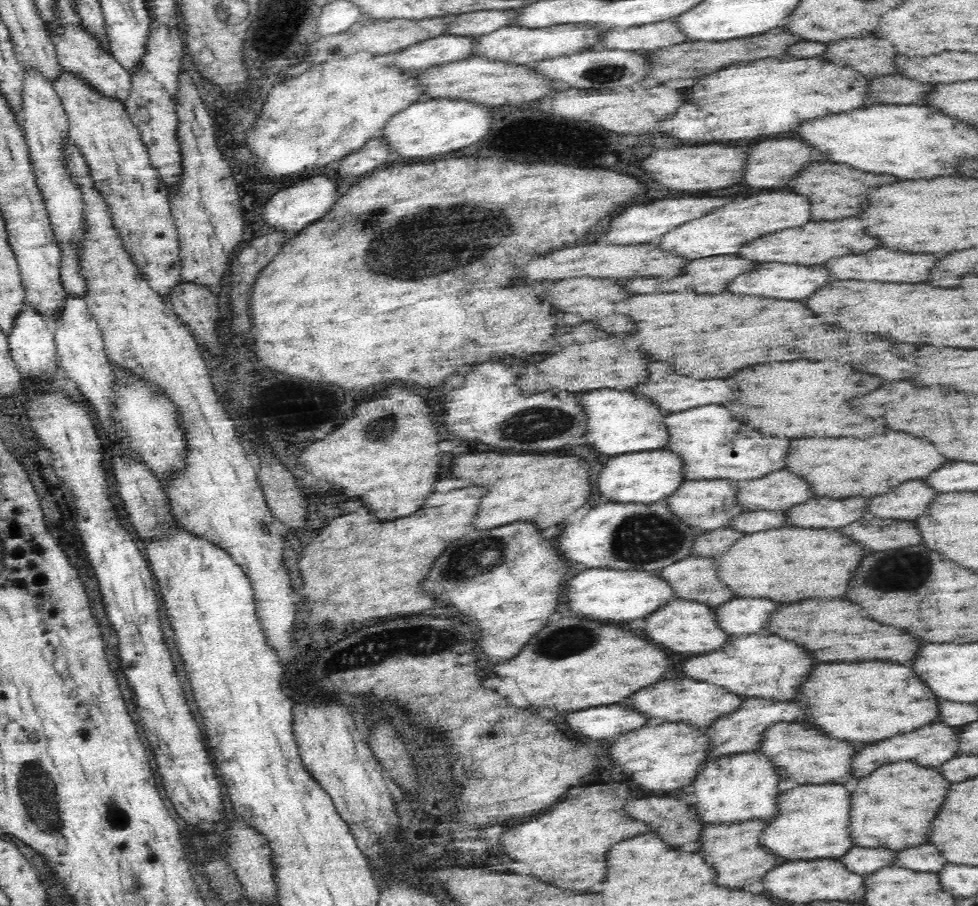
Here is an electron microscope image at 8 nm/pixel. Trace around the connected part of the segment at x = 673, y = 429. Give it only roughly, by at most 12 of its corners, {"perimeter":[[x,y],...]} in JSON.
{"perimeter":[[720,406],[665,414],[682,480],[739,483],[780,470],[788,440]]}

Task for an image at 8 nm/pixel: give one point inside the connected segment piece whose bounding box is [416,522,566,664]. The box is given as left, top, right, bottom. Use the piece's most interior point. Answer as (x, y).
(506, 581)

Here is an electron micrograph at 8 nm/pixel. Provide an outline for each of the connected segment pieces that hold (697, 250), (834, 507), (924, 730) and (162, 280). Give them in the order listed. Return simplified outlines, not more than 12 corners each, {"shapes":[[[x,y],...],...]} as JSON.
{"shapes":[[[762,192],[709,209],[648,244],[676,258],[736,255],[808,222],[808,202]],[[812,498],[780,511],[790,528],[840,528],[862,518],[864,498]],[[926,724],[862,744],[850,778],[886,762],[928,768],[956,755],[958,727]],[[51,83],[144,280],[181,276],[167,185],[124,100]]]}

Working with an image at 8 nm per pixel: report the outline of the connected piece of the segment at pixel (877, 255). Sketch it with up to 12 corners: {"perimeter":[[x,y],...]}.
{"perimeter":[[886,248],[826,260],[832,280],[924,282],[930,254]]}

